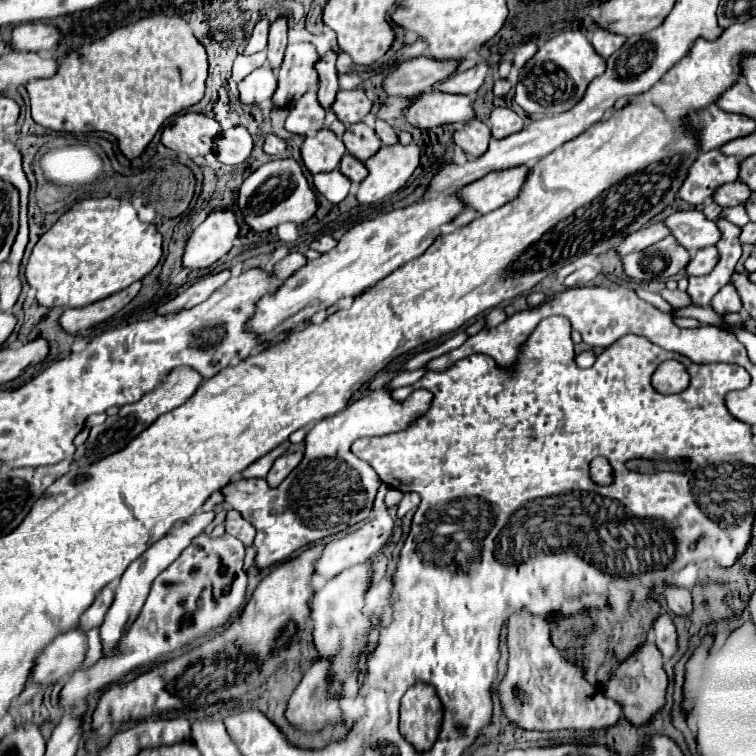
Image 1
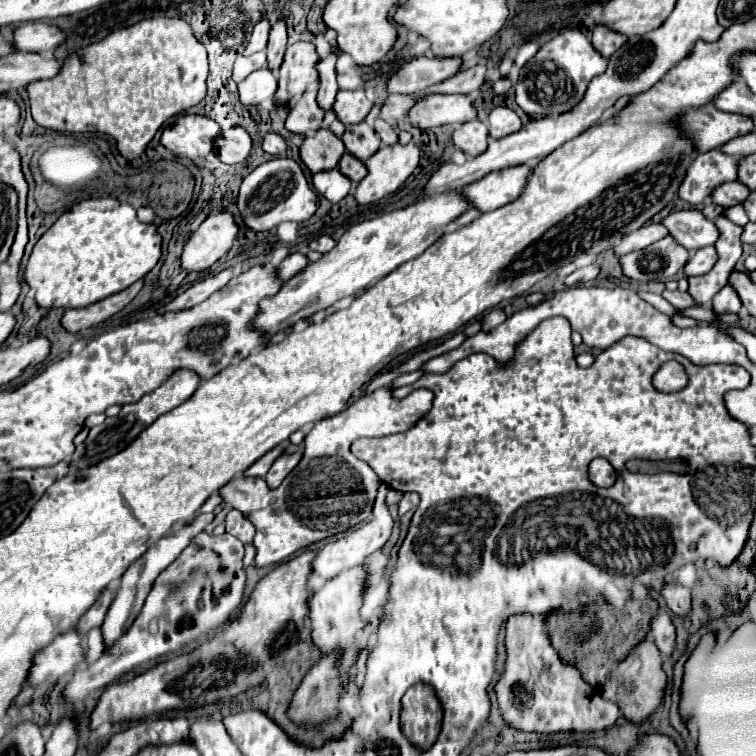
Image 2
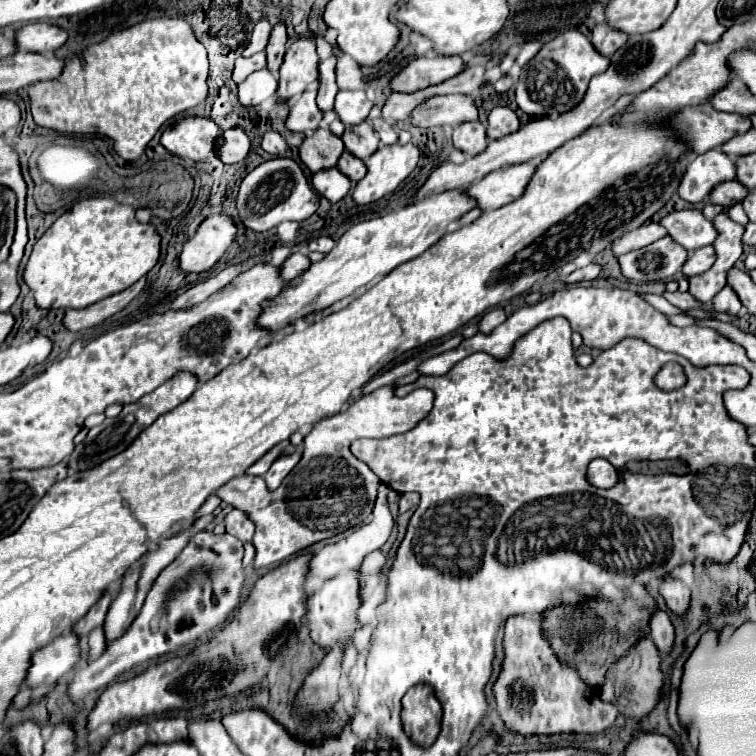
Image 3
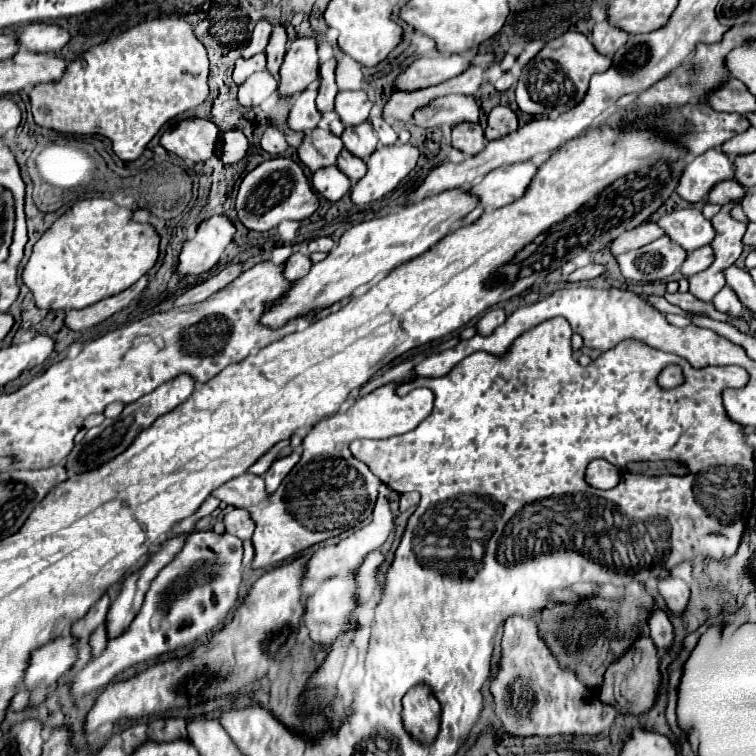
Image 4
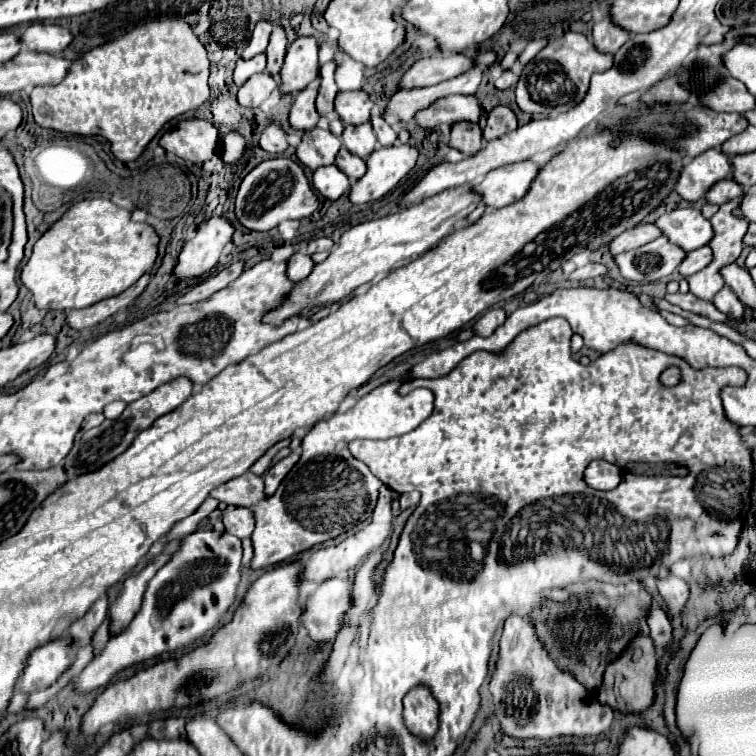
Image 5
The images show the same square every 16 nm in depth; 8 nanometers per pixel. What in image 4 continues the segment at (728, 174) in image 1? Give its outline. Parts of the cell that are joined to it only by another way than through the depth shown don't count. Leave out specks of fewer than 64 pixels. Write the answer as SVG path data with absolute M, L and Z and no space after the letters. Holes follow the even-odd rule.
M712 148L700 156L696 156L682 172L680 184L676 186L676 192L688 200L698 202L706 198L708 190L720 182L734 178L734 164L732 156L726 156L720 148Z

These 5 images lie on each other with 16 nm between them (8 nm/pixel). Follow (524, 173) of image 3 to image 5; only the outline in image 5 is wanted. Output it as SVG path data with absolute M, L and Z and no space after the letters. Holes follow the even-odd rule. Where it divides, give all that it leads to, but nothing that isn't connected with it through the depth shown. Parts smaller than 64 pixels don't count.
M532 160L508 164L492 170L480 184L474 188L484 196L484 206L494 210L518 202L530 190L534 178L540 172L540 164Z

